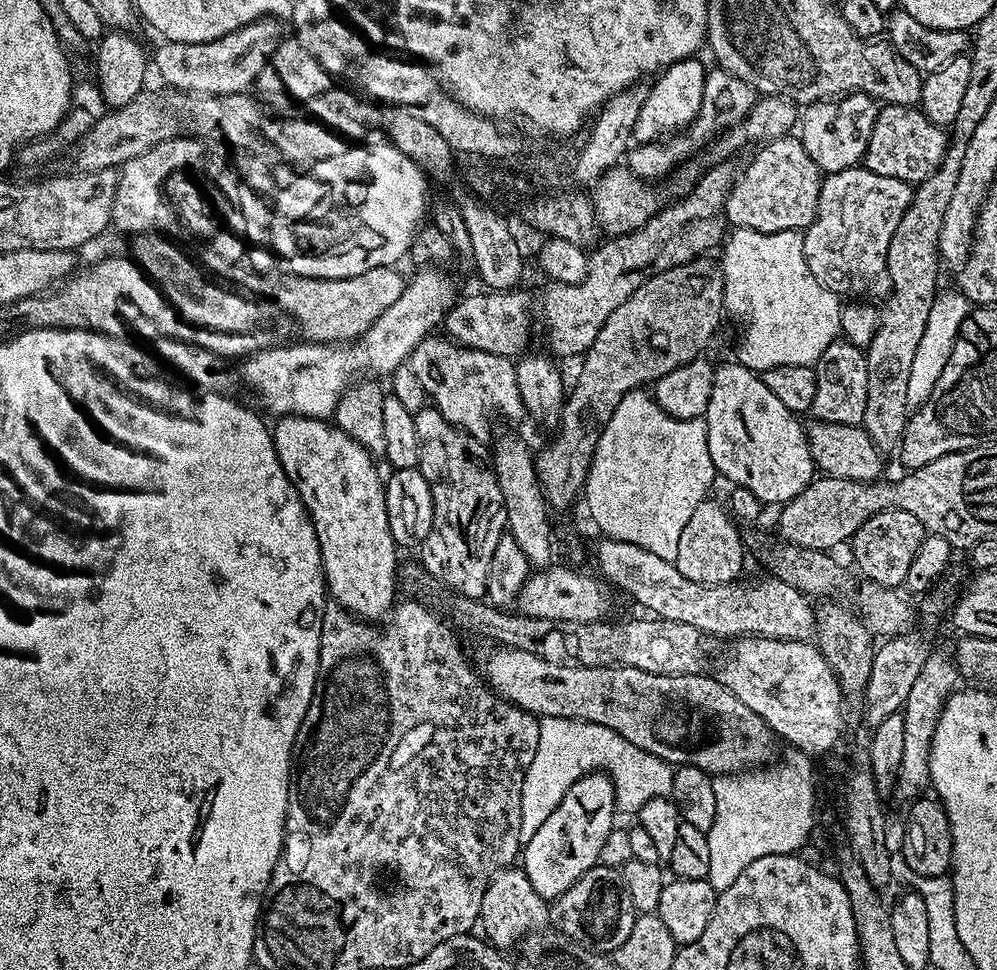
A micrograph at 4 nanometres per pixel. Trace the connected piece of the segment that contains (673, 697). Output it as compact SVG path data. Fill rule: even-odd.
M500 646L495 650L497 652L490 653L484 664L483 679L500 699L517 704L537 718L557 716L606 726L626 738L626 742L634 742L634 746L662 758L667 764L693 764L713 777L767 765L777 755L778 740L768 723L758 718L758 714L754 714L754 710L750 710L750 706L746 706L746 702L742 702L725 684L720 683L715 675L695 672L667 676L621 664L615 664L612 668L583 668L577 664L546 662L546 658L526 654L517 648Z

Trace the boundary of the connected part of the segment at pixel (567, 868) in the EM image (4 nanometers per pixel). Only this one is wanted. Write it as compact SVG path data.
M599 770L589 771L587 776L578 778L570 790L558 802L554 814L538 826L534 838L526 841L522 848L522 871L530 878L530 886L549 902L561 896L586 870L596 867L606 834L610 834L617 823L618 809L612 780Z

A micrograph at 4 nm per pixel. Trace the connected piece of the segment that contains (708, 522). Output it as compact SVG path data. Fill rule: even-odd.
M709 498L701 502L695 508L690 522L686 522L682 538L678 541L678 558L674 563L682 578L690 578L690 582L731 584L741 579L746 545L741 529L736 529L737 521L730 515L729 509L724 504L715 504L714 500Z

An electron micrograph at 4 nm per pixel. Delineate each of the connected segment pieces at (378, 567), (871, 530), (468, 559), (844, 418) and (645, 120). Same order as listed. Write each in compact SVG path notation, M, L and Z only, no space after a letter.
M284 414L277 420L280 421L276 428L274 424L271 429L276 457L312 518L312 525L318 534L324 582L331 599L365 622L383 621L398 600L398 545L390 534L384 497L385 481L382 476L380 480L380 472L376 469L377 461L371 452L354 442L350 434L327 419L316 420L313 416Z
M891 508L885 512L874 514L864 525L852 535L850 547L860 572L865 581L880 584L886 588L899 589L900 583L914 572L920 547L926 533L922 522L914 518L914 514L906 514L906 510Z
M425 406L420 412L415 413L415 430L420 439L418 467L430 486L434 502L432 529L418 549L418 559L445 589L471 600L481 599L488 590L490 558L494 558L494 546L498 546L498 538L506 532L502 490L496 481L496 474L485 461L484 464L480 461L481 441L469 436L460 428L455 428L436 407Z
M844 338L832 341L816 359L816 385L811 415L825 424L855 424L860 426L866 411L867 358L859 347Z
M689 58L687 60L680 60L677 63L671 64L671 66L669 66L668 68L663 69L663 71L661 71L659 75L655 77L655 80L657 79L656 85L654 85L652 89L650 87L647 89L644 101L642 102L642 110L638 110L638 122L634 122L634 130L632 131L633 141L635 141L636 144L651 144L653 142L660 142L663 141L665 138L671 137L673 134L676 134L671 134L671 132L676 132L679 130L679 128L680 131L687 129L688 125L691 124L693 120L695 120L696 115L698 114L698 110L702 106L702 90L704 89L705 75L706 67L704 68L704 64L702 61L700 61L700 58Z

